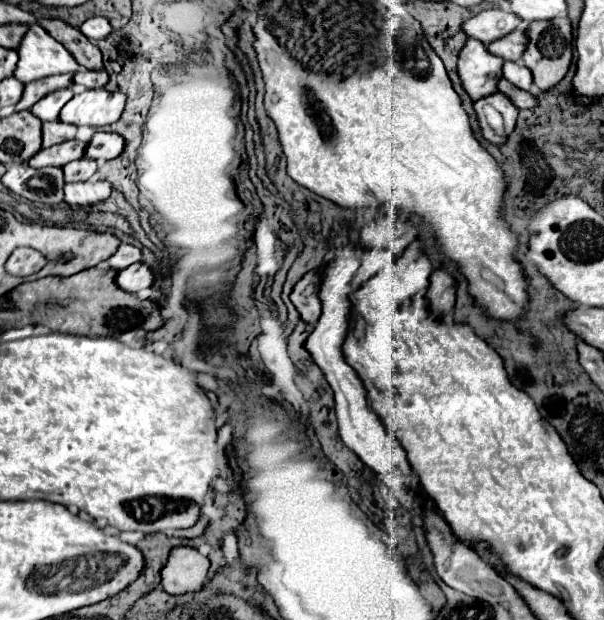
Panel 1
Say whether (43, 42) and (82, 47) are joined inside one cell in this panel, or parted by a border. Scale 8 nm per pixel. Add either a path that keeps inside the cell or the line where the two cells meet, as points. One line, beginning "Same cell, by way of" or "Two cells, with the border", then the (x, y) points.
Two cells, with the border (37, 23), (42, 28), (45, 28), (58, 42), (61, 42), (64, 48), (67, 48), (68, 52), (74, 56), (76, 62), (81, 64), (82, 68)

